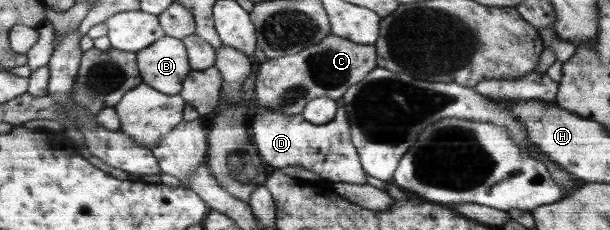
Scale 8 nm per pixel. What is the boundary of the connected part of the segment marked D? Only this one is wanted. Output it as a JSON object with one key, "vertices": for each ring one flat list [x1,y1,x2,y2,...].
{"vertices":[[343,99,337,100,335,118,324,125,315,126,306,121,302,114,283,115,271,111,268,107,257,105,257,114,253,121,255,145,265,164,276,168,300,165,317,175,318,182,329,187,336,182,365,184,366,175,360,164,356,147,351,143,351,130,347,122,347,113]]}

